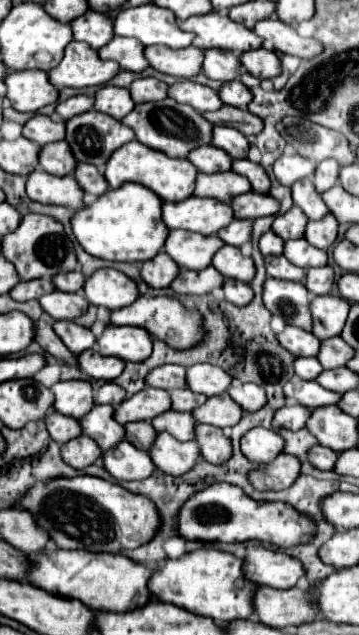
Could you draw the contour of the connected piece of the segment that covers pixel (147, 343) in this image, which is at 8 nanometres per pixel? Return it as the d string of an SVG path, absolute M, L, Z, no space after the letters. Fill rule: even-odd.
M108 325L98 337L98 353L124 361L144 361L152 353L152 335L142 327Z

